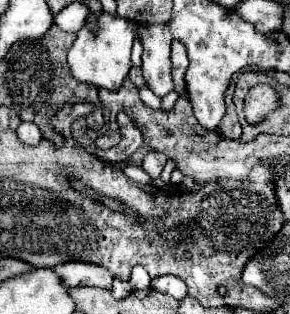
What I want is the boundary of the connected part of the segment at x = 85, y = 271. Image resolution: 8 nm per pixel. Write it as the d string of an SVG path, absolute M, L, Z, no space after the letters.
M62 263L54 267L54 271L62 277L66 287L104 287L110 289L114 275L106 271L104 267L98 267L94 263Z

